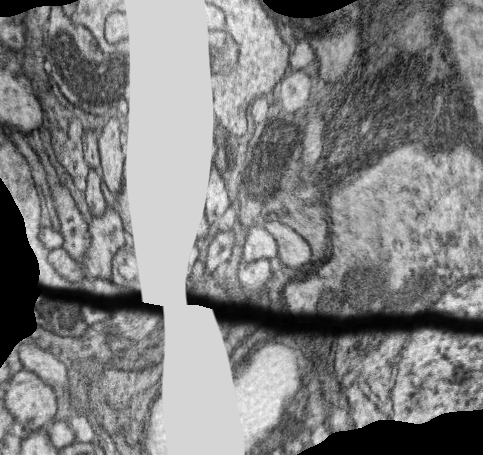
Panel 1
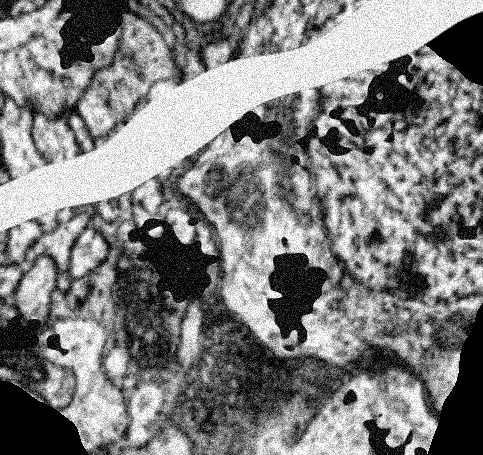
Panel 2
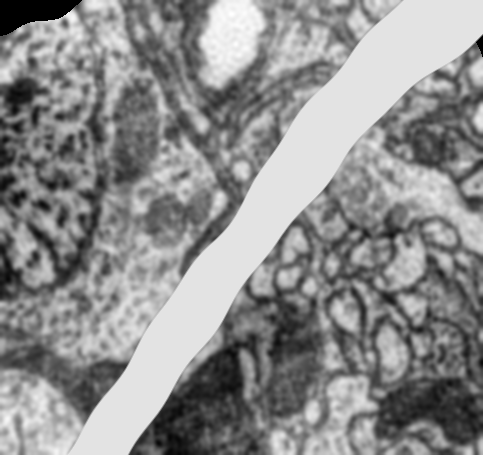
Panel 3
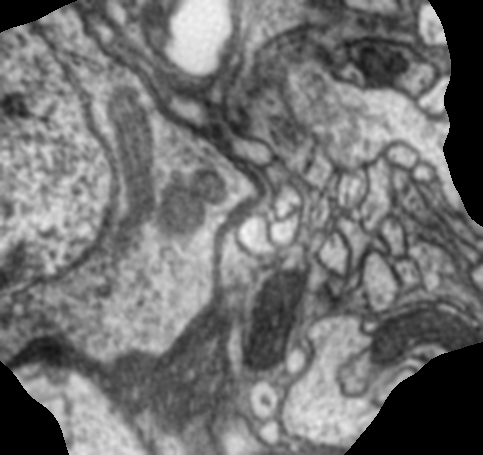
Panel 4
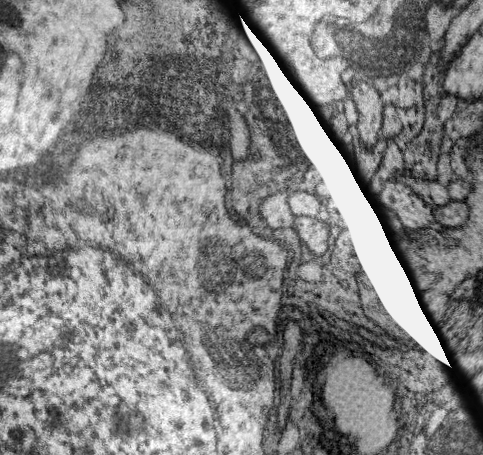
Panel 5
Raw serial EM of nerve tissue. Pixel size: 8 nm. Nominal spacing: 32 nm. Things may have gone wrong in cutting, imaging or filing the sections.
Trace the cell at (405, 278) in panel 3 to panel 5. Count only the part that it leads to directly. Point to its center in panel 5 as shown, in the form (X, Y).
(400, 199)

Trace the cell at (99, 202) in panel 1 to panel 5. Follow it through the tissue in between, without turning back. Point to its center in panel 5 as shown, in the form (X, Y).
(393, 163)

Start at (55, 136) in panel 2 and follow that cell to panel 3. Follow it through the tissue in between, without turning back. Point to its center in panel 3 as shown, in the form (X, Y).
(369, 252)

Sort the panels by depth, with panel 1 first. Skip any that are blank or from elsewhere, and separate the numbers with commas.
1, 4, 2, 3, 5

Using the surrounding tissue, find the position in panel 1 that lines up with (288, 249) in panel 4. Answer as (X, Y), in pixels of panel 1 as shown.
(255, 224)

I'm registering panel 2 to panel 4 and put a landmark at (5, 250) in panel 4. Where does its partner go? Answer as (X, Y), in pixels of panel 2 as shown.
(421, 255)

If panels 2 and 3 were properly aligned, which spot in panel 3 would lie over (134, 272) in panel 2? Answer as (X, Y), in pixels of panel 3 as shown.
(299, 329)

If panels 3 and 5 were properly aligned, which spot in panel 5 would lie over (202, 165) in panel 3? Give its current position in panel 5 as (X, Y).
(271, 297)

